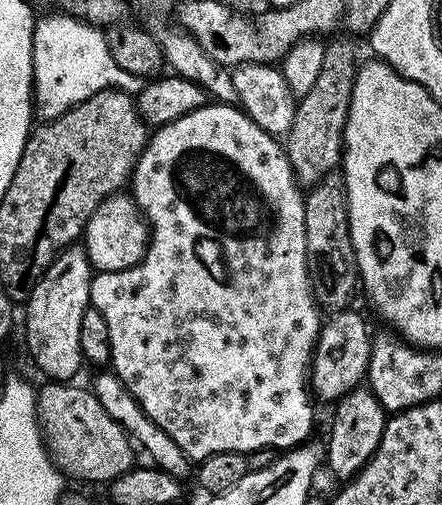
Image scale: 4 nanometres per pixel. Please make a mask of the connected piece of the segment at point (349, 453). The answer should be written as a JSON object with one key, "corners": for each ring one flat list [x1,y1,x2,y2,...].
{"corners":[[357,387,351,393,344,394,335,402,332,413,332,426,328,429,328,453,326,449,326,469,340,480,347,483,366,467,366,463,378,451,385,440,384,423,386,414,382,403,367,387]]}

